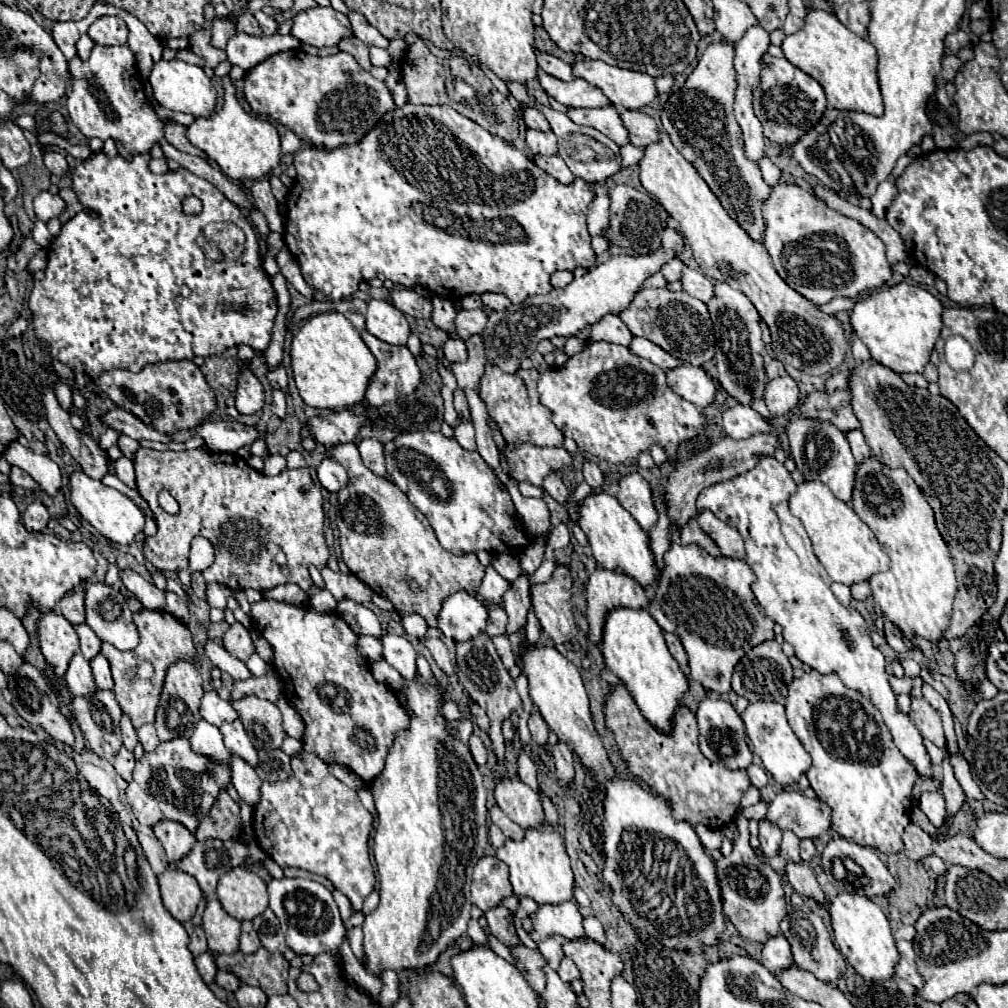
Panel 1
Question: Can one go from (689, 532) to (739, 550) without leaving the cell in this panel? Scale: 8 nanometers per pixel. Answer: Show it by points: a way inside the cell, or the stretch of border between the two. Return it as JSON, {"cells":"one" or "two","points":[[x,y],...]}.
{"cells":"two","points":[[695,517],[699,527],[717,544],[721,556]]}

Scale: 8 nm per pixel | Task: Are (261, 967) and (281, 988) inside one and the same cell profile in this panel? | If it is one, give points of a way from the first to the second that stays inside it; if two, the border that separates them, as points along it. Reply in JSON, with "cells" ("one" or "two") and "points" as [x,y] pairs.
{"cells":"one","points":[[278,981]]}

